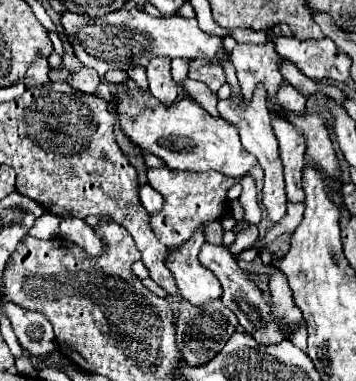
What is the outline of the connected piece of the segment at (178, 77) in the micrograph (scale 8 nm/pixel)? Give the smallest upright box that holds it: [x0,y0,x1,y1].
[171,58,188,87]

